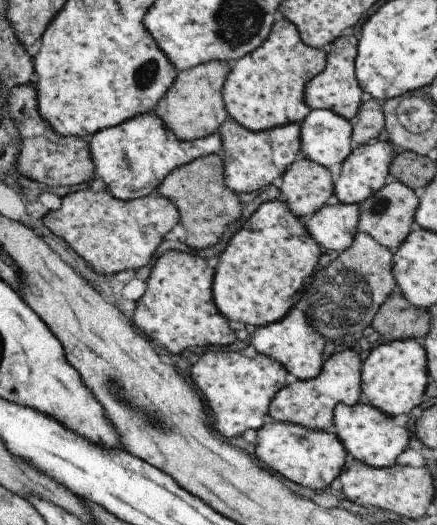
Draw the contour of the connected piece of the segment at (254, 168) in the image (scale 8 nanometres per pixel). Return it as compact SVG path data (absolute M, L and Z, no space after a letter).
M229 118L217 130L222 143L221 158L224 184L235 195L257 192L265 186L278 183L288 167L301 152L301 124L294 123L262 132L252 132Z

